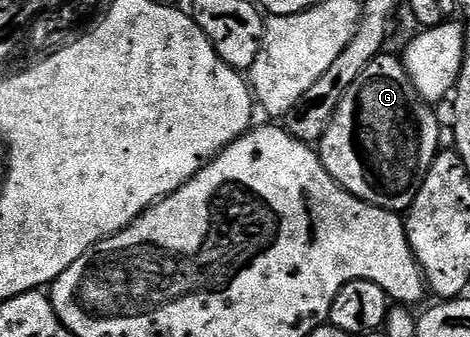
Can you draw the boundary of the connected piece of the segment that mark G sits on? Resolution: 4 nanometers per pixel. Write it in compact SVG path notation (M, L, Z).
M381 53L346 89L326 133L318 144L318 154L326 173L354 197L375 207L397 213L407 212L414 197L441 150L440 119L433 108L414 89L403 62L389 53Z

